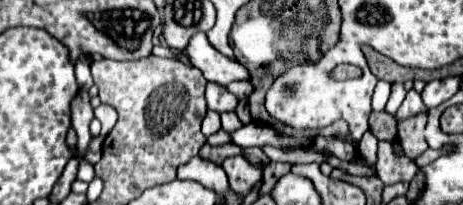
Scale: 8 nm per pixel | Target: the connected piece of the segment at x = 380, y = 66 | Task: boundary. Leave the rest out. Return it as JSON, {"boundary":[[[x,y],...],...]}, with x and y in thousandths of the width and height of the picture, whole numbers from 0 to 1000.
{"boundary":[[[786,224],[786,273],[795,273],[799,341],[803,341],[821,390],[838,390],[842,410],[851,410],[851,400],[877,400],[877,390],[933,390],[933,380],[942,380],[942,361],[946,361],[946,351],[929,351],[929,341],[860,322],[851,293],[825,273],[821,254],[812,254],[812,244],[799,234],[799,224]]]}

